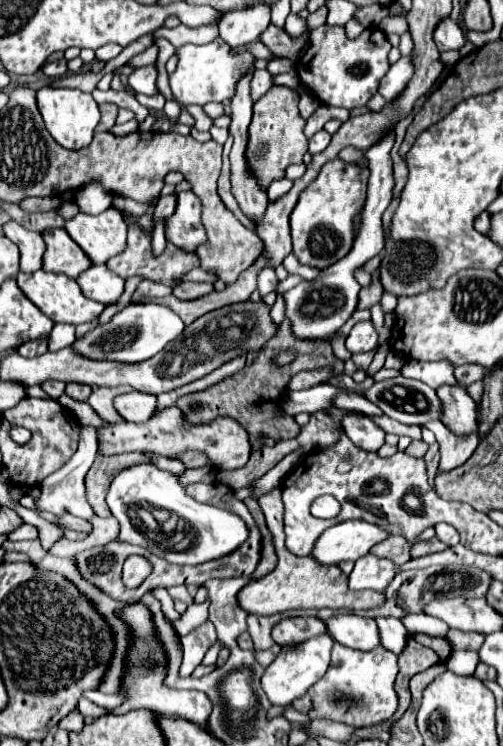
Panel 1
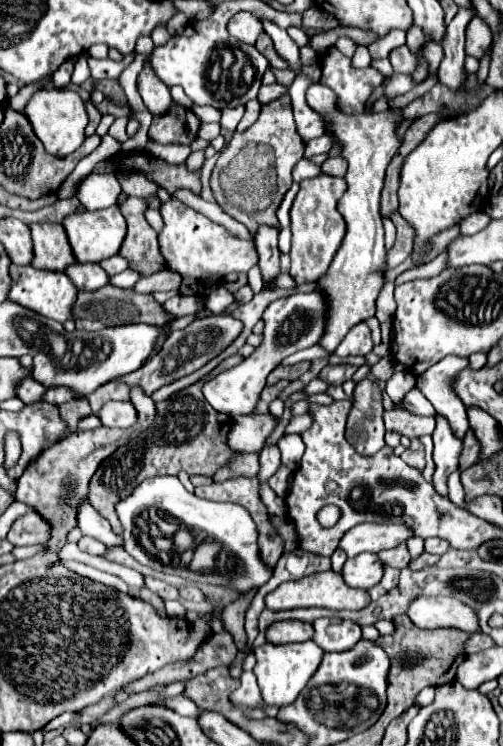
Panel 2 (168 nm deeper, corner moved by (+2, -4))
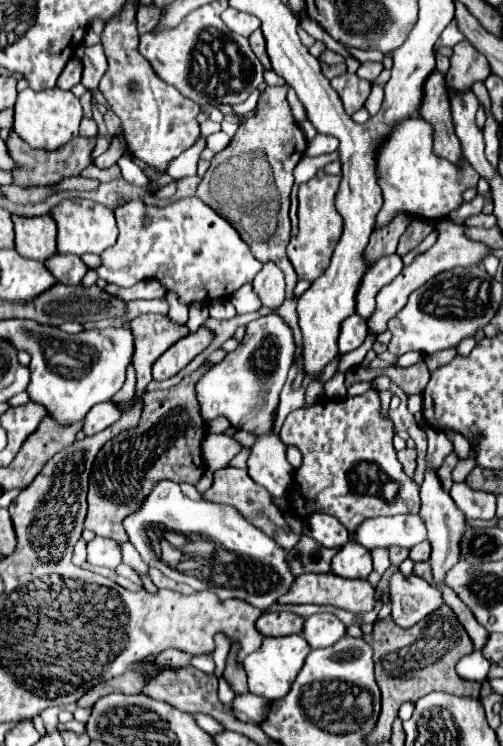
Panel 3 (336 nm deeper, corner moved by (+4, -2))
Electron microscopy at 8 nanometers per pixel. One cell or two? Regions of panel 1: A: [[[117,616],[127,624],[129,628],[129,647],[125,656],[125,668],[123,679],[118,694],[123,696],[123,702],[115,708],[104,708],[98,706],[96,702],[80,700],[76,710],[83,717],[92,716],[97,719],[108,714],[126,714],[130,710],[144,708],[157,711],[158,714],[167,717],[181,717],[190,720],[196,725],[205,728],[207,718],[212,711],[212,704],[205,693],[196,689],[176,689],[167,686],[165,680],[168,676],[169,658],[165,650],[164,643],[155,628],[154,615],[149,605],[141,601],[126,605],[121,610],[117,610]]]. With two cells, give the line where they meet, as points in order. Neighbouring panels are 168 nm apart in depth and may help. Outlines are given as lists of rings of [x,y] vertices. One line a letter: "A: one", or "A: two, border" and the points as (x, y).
A: one

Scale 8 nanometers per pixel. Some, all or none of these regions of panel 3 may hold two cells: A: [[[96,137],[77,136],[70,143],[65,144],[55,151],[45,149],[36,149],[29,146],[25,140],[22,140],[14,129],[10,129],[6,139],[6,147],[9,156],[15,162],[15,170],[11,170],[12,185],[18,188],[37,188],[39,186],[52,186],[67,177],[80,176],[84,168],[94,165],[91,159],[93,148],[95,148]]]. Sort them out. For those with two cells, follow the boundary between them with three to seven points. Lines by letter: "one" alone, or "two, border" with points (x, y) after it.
A: one

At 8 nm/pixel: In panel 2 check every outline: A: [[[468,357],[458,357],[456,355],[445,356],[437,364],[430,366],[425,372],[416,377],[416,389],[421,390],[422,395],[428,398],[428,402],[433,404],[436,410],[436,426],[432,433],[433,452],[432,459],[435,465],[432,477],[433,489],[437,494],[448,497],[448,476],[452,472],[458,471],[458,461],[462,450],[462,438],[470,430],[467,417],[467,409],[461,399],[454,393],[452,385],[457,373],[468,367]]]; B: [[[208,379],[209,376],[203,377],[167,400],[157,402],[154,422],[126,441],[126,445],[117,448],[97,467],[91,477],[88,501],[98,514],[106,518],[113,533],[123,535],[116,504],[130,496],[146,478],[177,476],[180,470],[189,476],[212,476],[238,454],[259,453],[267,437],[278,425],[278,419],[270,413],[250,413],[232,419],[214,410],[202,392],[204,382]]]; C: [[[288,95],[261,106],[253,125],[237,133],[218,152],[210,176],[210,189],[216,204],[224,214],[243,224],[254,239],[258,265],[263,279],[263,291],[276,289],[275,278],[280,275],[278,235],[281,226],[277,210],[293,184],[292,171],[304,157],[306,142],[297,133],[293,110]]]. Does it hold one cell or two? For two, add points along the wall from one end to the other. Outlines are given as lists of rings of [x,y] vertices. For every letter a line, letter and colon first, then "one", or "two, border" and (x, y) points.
A: two, border (436, 414), (438, 413), (447, 422), (451, 431), (461, 439)
B: two, border (232, 419), (231, 428), (227, 434), (227, 445), (232, 451), (238, 453)
C: two, border (279, 229), (275, 226), (261, 225), (253, 237)

